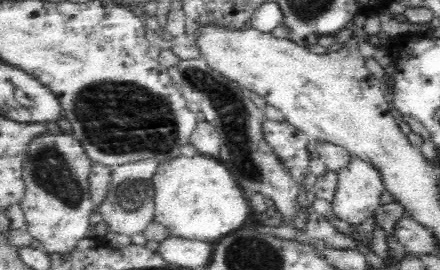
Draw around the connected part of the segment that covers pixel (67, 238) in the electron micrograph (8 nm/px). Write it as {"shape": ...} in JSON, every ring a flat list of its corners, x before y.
{"shape":[[46,132,36,136,26,146,26,156,22,161,22,176,25,190,19,200,26,222,26,229,34,240,40,241,41,247,49,254,68,253,76,248,77,244,85,238,90,239,90,216,96,211,95,204,91,201,89,177,94,162,90,160,84,151,80,140,66,132]]}

